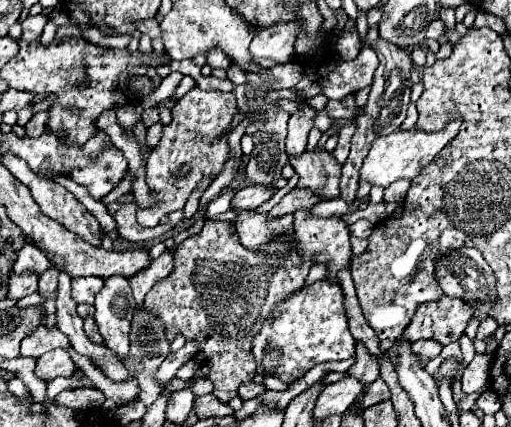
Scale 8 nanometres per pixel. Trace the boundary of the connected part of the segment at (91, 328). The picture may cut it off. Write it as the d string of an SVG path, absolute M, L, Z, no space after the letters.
M85 317L85 333L87 333L87 337L89 337L93 343L97 343L97 345L103 343L103 339L101 339L101 335L99 335L99 331L97 331L97 323L93 323L93 317Z

